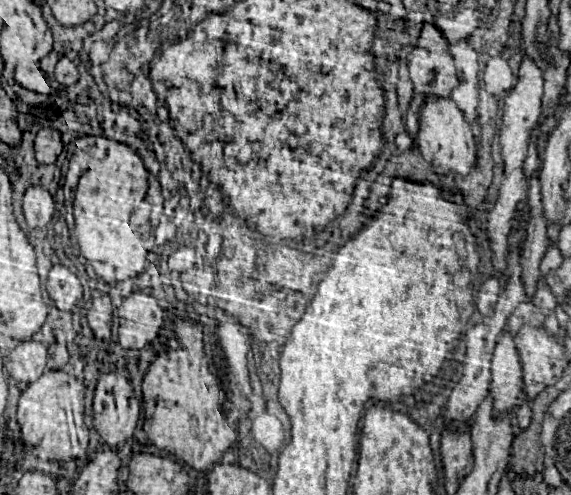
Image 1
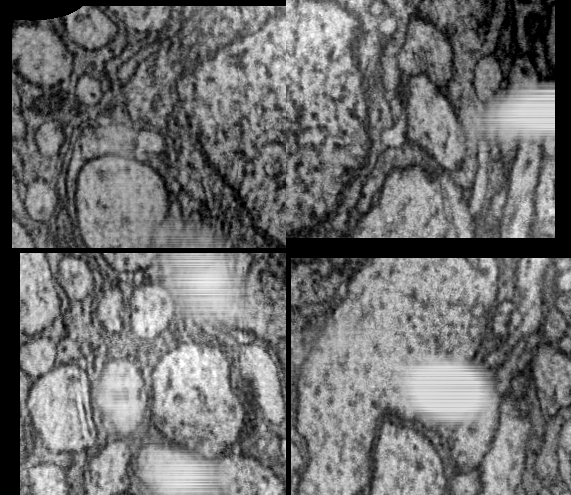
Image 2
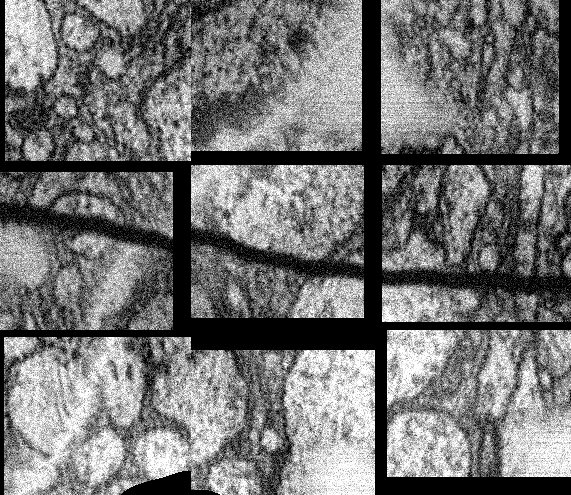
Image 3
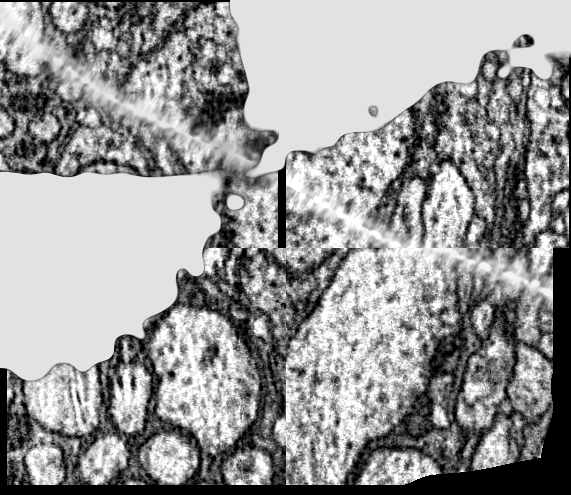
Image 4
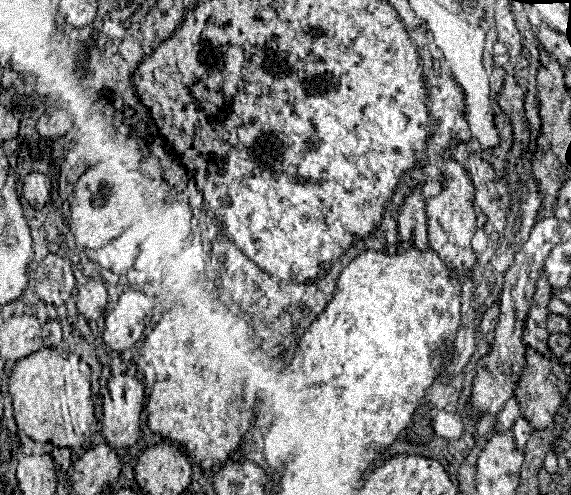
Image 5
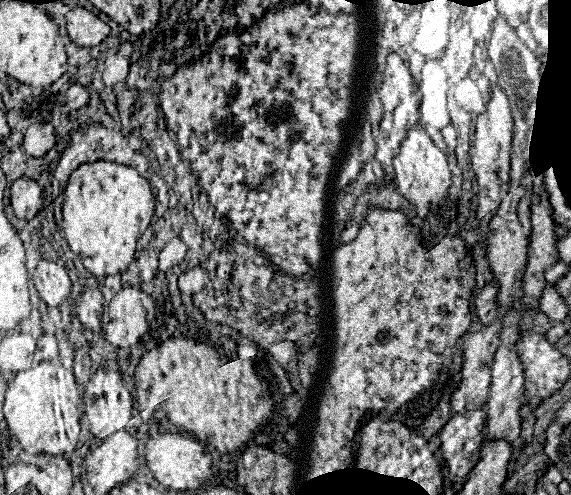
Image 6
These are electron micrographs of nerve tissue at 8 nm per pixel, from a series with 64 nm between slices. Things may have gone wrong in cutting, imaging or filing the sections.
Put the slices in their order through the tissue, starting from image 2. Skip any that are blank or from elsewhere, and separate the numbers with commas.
2, 1, 6, 3, 4, 5

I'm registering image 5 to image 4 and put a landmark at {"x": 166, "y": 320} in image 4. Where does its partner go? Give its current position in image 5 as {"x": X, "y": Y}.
{"x": 157, "y": 333}

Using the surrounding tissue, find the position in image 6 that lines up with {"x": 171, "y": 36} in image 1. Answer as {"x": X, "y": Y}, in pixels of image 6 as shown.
{"x": 186, "y": 60}

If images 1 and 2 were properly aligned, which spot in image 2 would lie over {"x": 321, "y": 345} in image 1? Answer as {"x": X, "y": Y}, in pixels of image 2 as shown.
{"x": 335, "y": 369}

